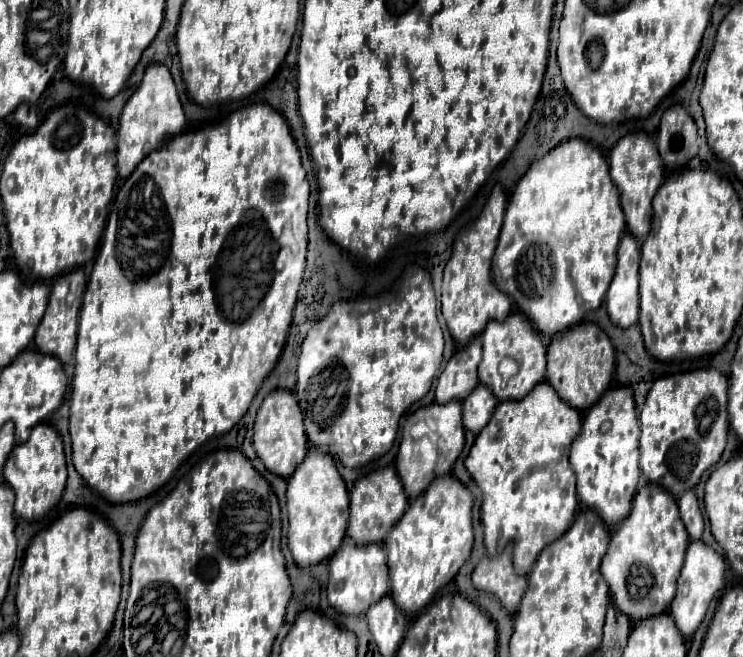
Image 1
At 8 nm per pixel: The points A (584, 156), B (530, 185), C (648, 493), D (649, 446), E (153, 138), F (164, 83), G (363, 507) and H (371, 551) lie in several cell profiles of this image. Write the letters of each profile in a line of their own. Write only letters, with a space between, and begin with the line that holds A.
A B
C
D
E F
G
H

